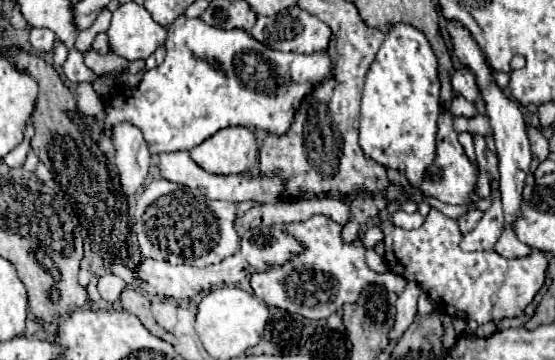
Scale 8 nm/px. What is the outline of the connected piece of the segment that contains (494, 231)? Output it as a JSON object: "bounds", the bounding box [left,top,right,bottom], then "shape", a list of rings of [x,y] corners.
{"bounds":[460,181,504,251],"shape":[[[498,181],[492,183],[492,193],[494,193],[492,207],[484,213],[480,223],[468,235],[464,235],[464,239],[460,243],[460,247],[464,251],[486,251],[486,249],[492,249],[494,243],[500,239],[500,235],[504,231],[504,215],[502,215],[502,205],[500,205]]]}

